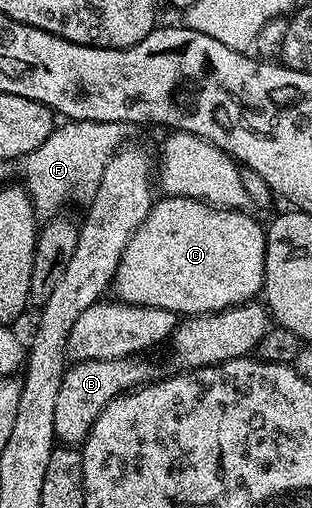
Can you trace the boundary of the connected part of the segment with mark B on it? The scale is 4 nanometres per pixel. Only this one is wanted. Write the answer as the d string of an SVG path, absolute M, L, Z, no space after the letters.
M241 311L195 320L159 349L141 349L124 355L78 353L68 358L56 383L50 424L53 444L70 451L77 450L86 444L100 415L112 403L164 382L175 381L192 371L241 358L256 334L254 321L249 315L249 312Z

